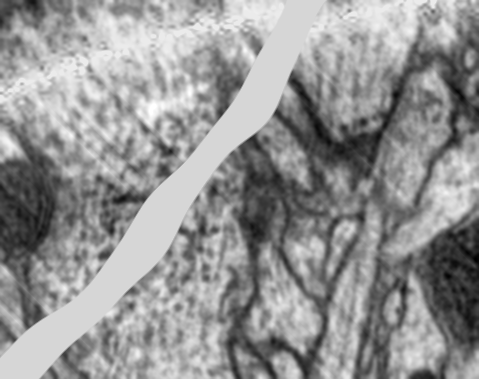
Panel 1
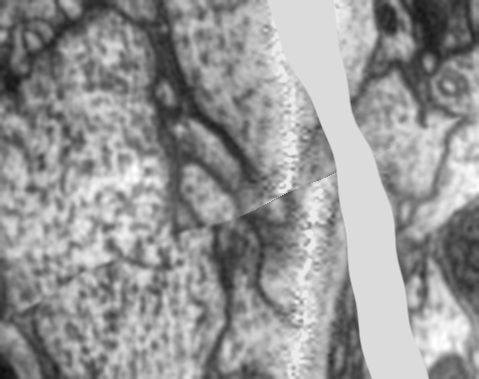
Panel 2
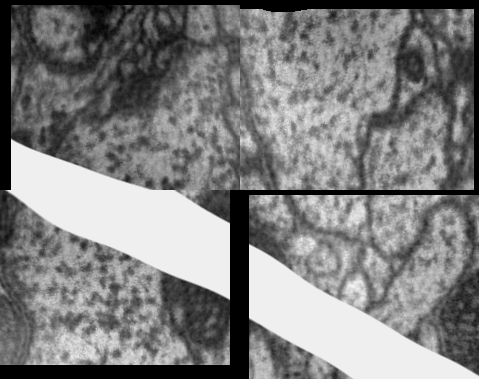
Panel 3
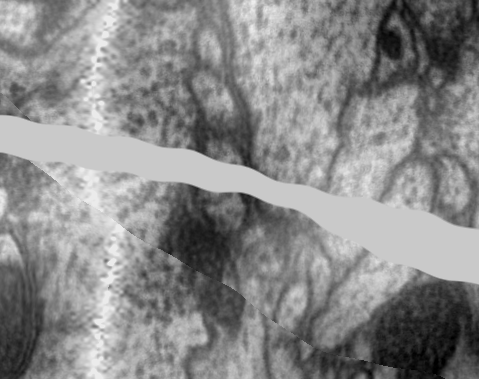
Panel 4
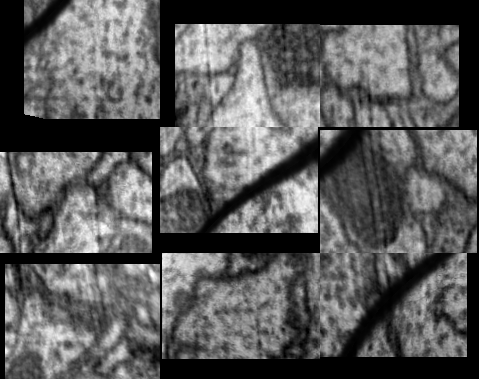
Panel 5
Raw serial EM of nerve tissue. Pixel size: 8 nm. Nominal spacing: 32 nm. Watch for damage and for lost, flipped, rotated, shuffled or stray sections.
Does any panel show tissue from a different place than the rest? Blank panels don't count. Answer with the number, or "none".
none

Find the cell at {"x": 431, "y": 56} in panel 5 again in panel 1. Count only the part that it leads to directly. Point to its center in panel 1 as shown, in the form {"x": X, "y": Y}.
{"x": 303, "y": 254}

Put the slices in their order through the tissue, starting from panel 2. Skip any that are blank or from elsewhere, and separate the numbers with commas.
2, 1, 4, 3, 5

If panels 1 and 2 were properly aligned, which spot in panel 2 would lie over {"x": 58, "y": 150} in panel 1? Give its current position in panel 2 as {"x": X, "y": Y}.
{"x": 2, "y": 234}

